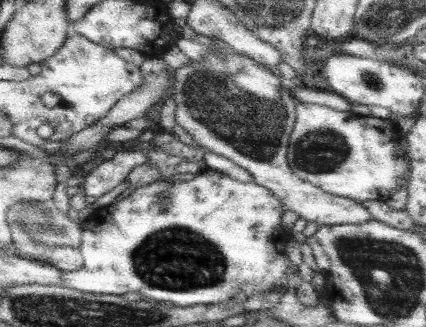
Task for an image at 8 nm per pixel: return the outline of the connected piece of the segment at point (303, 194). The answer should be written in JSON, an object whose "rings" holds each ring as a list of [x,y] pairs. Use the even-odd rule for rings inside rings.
{"rings":[[[220,50],[221,58],[212,52],[203,60],[172,70],[170,96],[175,103],[173,123],[179,125],[204,152],[229,159],[246,169],[253,182],[268,189],[283,206],[301,219],[319,226],[361,224],[373,220],[367,210],[345,197],[329,195],[304,182],[287,165],[286,147],[294,124],[294,97],[286,91],[281,79],[267,68],[241,54]]]}

